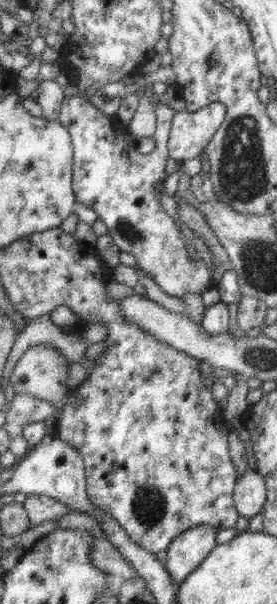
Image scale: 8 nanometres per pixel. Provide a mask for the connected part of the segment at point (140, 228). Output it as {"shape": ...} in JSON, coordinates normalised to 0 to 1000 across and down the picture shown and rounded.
{"shape":[[[245,154],[235,162],[224,166],[220,179],[213,184],[213,192],[206,194],[206,202],[217,202],[245,217],[256,227],[260,243],[264,243],[264,275],[260,275],[260,313],[271,320],[271,333],[274,336],[300,336],[300,339],[314,343],[329,343],[357,364],[368,364],[379,369],[386,386],[397,387],[404,394],[408,404],[430,411],[440,421],[466,419],[477,421],[498,434],[498,444],[516,447],[520,450],[534,450],[549,462],[560,464],[567,474],[596,483],[596,487],[610,487],[610,490],[632,490],[639,493],[653,493],[668,490],[675,483],[704,483],[704,487],[733,487],[744,488],[744,480],[755,477],[755,464],[765,460],[765,454],[758,450],[758,444],[744,439],[744,434],[718,425],[715,429],[693,430],[682,425],[682,419],[675,417],[671,402],[682,402],[682,389],[668,382],[650,382],[632,374],[632,366],[614,356],[603,356],[596,348],[585,344],[574,331],[574,318],[578,315],[563,310],[570,305],[585,305],[599,298],[599,285],[596,285],[596,272],[603,272],[603,265],[614,262],[614,255],[606,253],[606,225],[614,220],[614,212],[621,207],[621,199],[628,197],[628,189],[635,187],[614,175],[588,172],[585,169],[560,167],[560,185],[563,185],[563,212],[567,212],[567,233],[560,245],[520,258],[502,257],[502,252],[491,248],[495,227],[473,222],[473,217],[462,215],[462,205],[444,205],[426,202],[415,194],[394,195],[390,190],[372,187],[361,180],[350,180],[343,174],[325,171],[310,161],[296,161],[292,156]]]}

